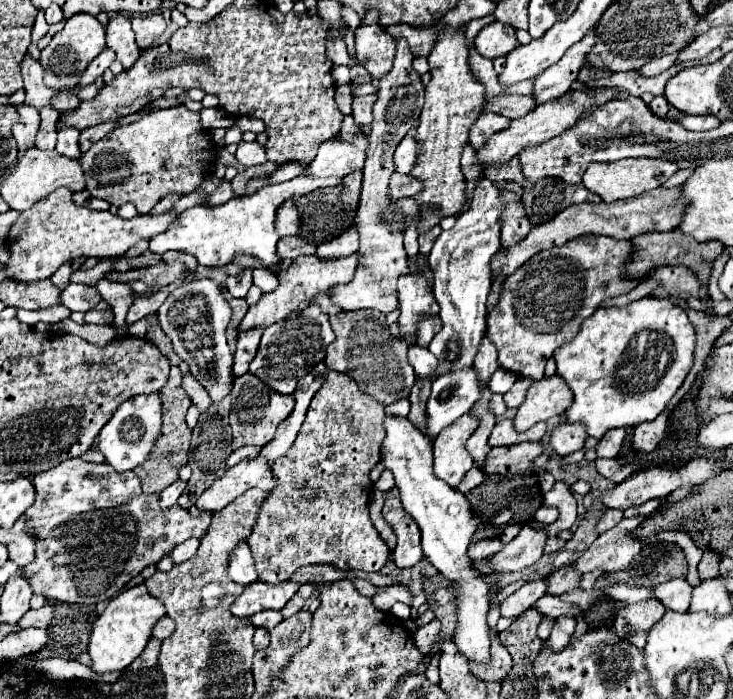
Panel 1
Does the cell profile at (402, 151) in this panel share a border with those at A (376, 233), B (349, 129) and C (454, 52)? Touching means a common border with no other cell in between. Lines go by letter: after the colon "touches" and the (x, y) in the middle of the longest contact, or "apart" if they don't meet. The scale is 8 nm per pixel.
A: touches (394, 151)
B: apart
C: touches (418, 155)

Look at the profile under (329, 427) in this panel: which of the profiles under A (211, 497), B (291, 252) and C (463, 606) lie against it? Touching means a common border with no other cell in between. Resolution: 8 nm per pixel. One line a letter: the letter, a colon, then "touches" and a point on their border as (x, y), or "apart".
A: touches (275, 480)
B: apart
C: touches (383, 438)

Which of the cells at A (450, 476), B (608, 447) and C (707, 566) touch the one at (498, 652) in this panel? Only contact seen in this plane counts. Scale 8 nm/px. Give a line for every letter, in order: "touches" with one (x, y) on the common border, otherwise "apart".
A: apart
B: apart
C: apart

